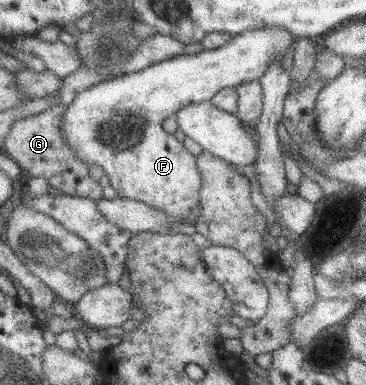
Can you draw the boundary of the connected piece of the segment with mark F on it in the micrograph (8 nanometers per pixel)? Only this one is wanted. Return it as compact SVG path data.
M284 29L245 31L231 36L231 40L219 48L168 58L142 70L116 75L85 88L76 93L60 120L64 141L86 166L100 166L118 198L137 200L154 210L162 211L172 225L165 232L173 232L176 230L174 222L187 218L191 210L199 209L201 176L196 168L196 157L182 143L162 130L162 122L191 103L209 101L221 88L235 87L237 84L259 79L276 56L282 56L289 48L293 48L296 39Z

